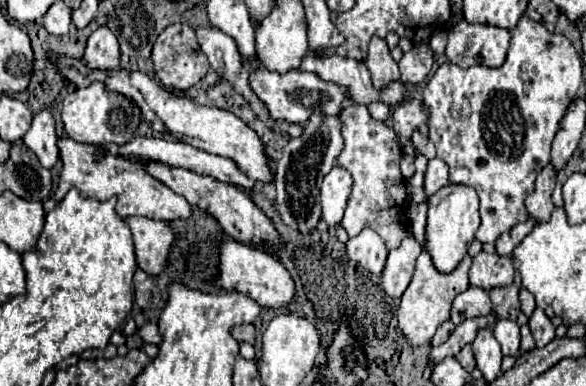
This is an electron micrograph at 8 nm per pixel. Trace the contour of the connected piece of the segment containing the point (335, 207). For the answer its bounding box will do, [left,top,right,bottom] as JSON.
[320,166,352,226]

